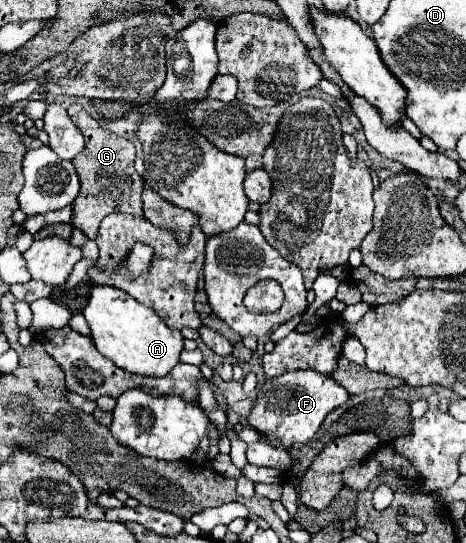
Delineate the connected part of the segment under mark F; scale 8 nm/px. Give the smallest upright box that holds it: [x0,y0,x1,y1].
[246,369,348,447]

